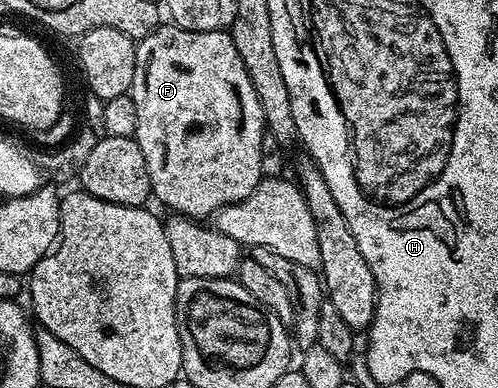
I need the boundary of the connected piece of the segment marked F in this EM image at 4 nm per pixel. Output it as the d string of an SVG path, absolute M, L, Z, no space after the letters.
M163 24L149 36L138 39L135 48L133 84L129 93L133 104L137 104L137 132L134 139L141 148L141 156L145 156L145 168L149 168L152 195L156 199L159 197L171 212L196 220L207 220L218 214L220 210L224 210L226 206L243 202L253 192L253 188L257 188L260 178L263 177L261 142L265 123L259 97L257 92L253 92L253 80L249 80L249 72L245 72L245 64L241 64L241 56L237 56L237 48L233 48L233 40L226 29L187 31L174 24Z

